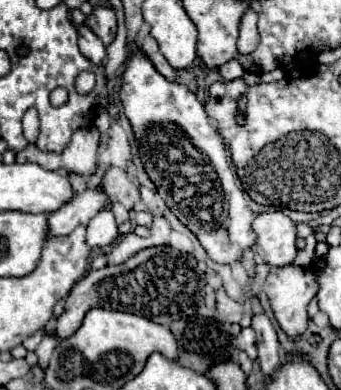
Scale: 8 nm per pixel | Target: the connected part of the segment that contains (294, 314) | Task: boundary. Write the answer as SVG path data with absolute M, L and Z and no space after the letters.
M311 235L307 239L307 247L297 253L295 261L289 267L273 267L265 281L265 287L263 287L269 297L275 319L279 321L281 329L289 337L297 337L307 329L307 321L309 321L307 305L317 295L317 279L315 279L315 271L311 267L313 265L313 247L315 247L313 243L315 243L315 235Z

